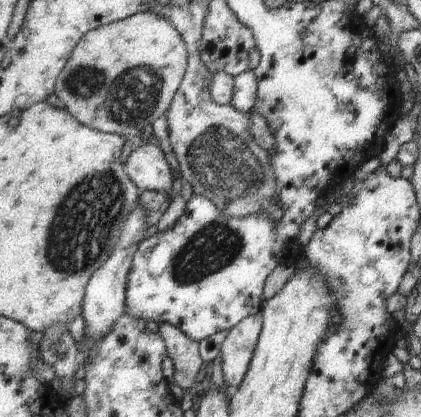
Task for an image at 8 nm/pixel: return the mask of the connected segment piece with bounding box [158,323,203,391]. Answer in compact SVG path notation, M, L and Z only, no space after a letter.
M158 324L158 328L166 346L167 356L170 356L174 363L172 383L185 391L190 390L203 363L198 354L198 343L171 324Z

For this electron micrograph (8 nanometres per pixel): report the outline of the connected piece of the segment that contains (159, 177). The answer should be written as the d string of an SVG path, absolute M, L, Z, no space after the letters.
M144 143L123 164L128 178L141 191L156 190L172 195L172 170L160 146Z

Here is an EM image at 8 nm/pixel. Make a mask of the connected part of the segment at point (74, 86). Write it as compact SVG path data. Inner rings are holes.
M141 12L84 34L58 74L54 94L80 124L127 138L164 117L187 62L186 43L172 23L155 13Z

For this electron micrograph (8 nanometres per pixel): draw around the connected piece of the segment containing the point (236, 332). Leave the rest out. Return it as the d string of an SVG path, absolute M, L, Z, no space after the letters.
M260 312L243 318L228 332L221 345L222 372L229 393L240 386L254 349L262 332L263 320Z

